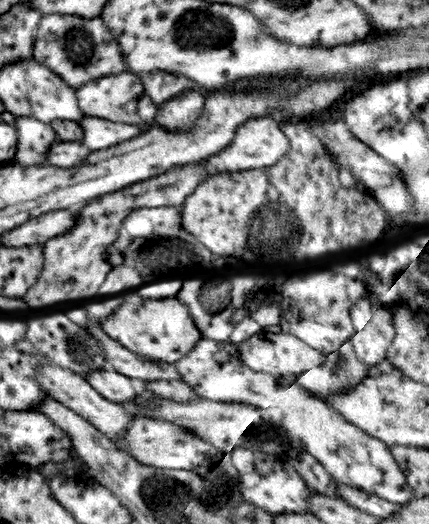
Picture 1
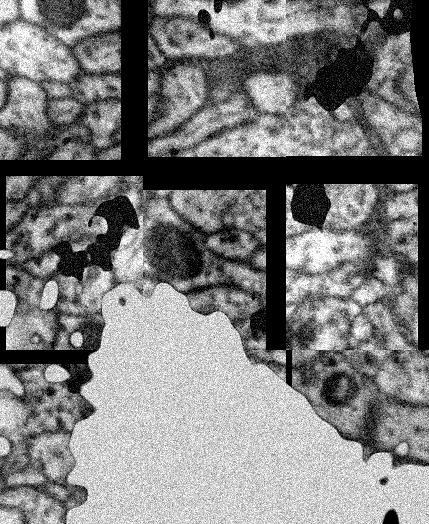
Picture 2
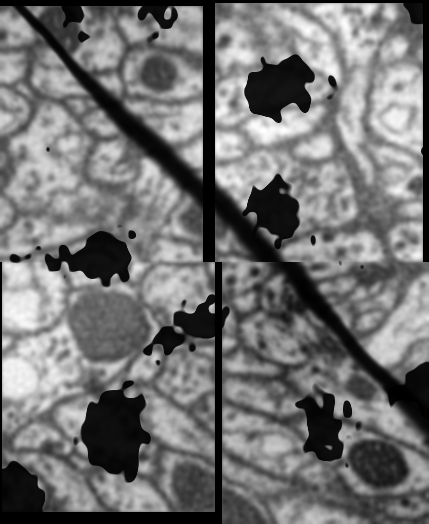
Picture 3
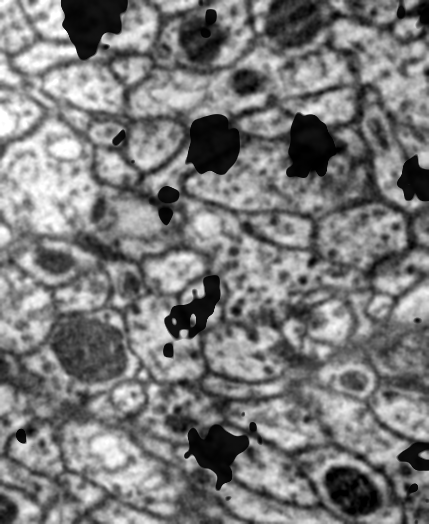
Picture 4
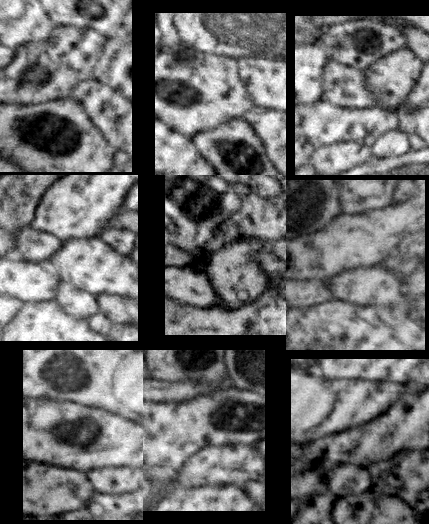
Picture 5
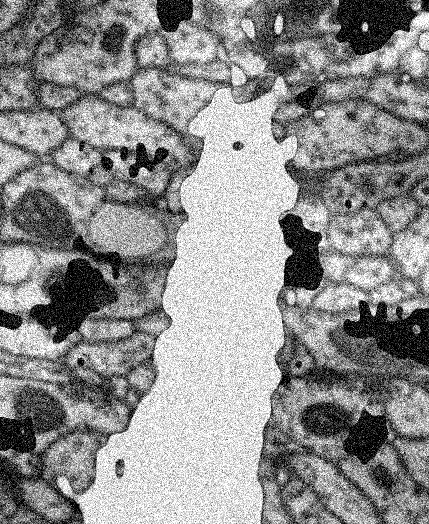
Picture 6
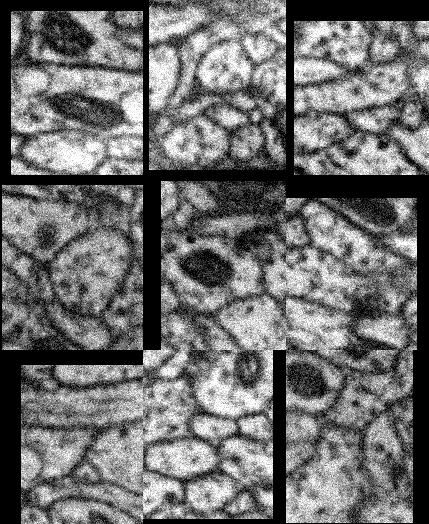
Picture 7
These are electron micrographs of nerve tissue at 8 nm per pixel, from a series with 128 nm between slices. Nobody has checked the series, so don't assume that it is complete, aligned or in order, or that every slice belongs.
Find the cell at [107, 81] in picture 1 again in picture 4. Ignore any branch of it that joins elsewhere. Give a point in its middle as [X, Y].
[130, 70]

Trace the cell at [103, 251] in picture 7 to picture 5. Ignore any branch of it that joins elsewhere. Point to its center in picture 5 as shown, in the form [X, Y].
[234, 273]

